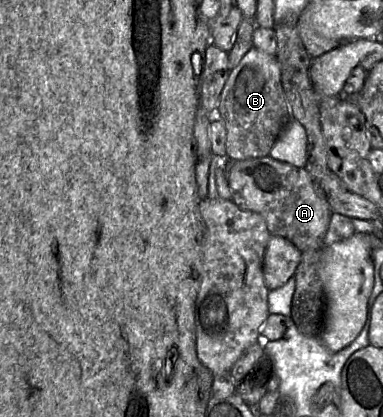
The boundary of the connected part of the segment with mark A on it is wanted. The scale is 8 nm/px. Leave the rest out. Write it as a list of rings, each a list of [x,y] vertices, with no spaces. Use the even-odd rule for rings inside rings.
[[[270,156],[247,160],[226,160],[232,201],[242,210],[260,214],[271,236],[280,236],[301,252],[321,250],[332,211],[327,196],[304,167],[295,167]]]

